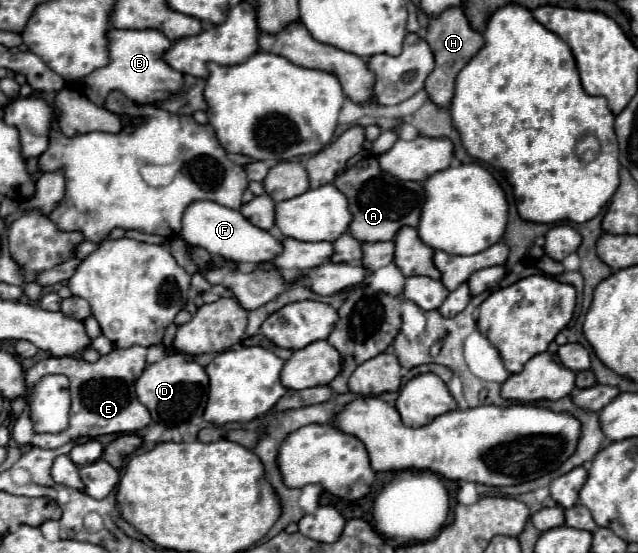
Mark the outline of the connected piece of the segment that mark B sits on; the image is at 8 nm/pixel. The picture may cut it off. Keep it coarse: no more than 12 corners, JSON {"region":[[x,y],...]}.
{"region":[[109,29],[109,65],[75,85],[103,107],[111,91],[155,103],[183,85],[157,29]]}

